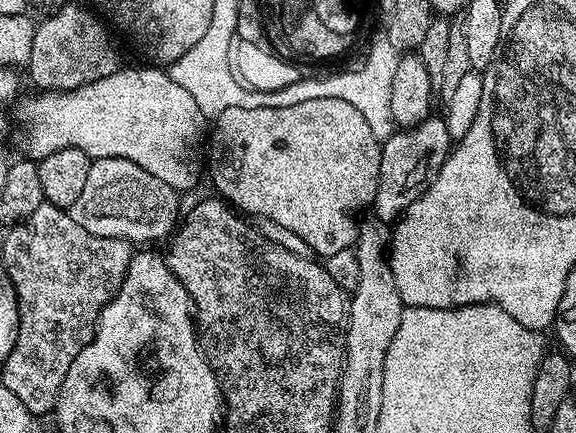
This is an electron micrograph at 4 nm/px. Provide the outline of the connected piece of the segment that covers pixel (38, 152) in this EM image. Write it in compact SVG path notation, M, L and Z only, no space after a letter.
M126 66L119 68L110 75L104 78L97 79L96 82L86 83L82 87L78 87L74 91L68 92L45 92L37 93L36 98L25 98L17 105L16 116L21 122L30 130L30 142L28 144L27 155L34 161L43 160L50 154L54 154L56 150L62 149L80 149L90 156L92 160L100 157L122 157L126 161L135 162L136 165L141 166L147 170L148 174L153 174L162 182L172 186L179 192L185 192L194 187L199 178L200 172L204 170L204 147L206 144L206 137L208 134L208 118L200 110L200 106L193 101L192 94L188 93L184 87L177 85L176 81L169 76L169 73L158 66L146 66L150 68L126 68Z

